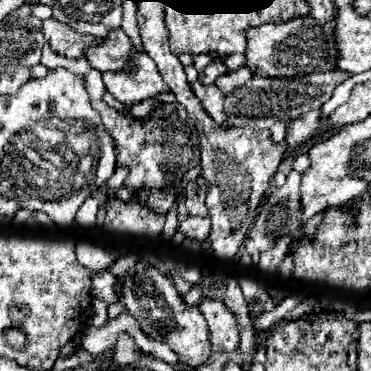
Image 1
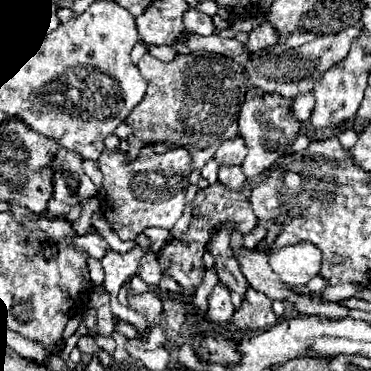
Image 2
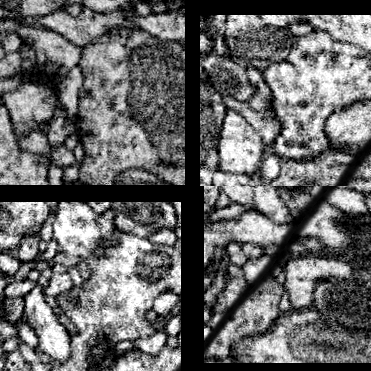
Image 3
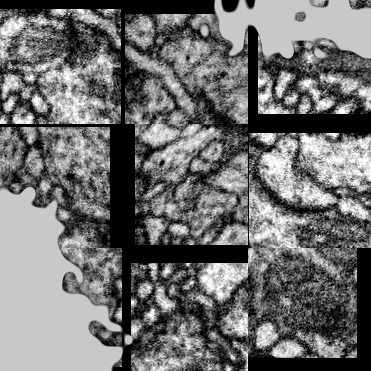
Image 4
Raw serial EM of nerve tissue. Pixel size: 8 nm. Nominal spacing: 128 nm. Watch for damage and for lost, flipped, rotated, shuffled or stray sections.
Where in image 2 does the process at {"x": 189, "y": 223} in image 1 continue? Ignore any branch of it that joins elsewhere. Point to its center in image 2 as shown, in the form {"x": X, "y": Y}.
{"x": 232, "y": 176}

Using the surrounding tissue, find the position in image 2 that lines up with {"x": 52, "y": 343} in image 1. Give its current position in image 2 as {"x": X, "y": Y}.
{"x": 61, "y": 327}

